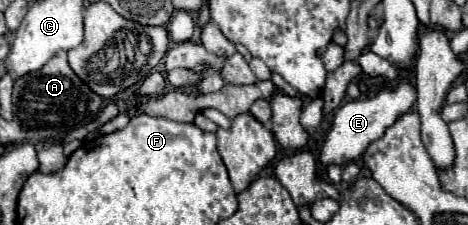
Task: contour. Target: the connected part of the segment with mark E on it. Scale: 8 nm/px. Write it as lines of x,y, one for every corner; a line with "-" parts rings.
399,83
397,89
393,89
393,91
381,91
377,97
355,99
355,101
341,105
335,113
333,125
325,137
323,147
321,147
319,161
321,161
323,169
327,169
329,165
343,167
349,161
357,161
371,141
379,139
385,133
385,129
395,123
395,119
399,115
407,113
413,107
415,99
417,99
417,95
415,95
413,85
411,83

